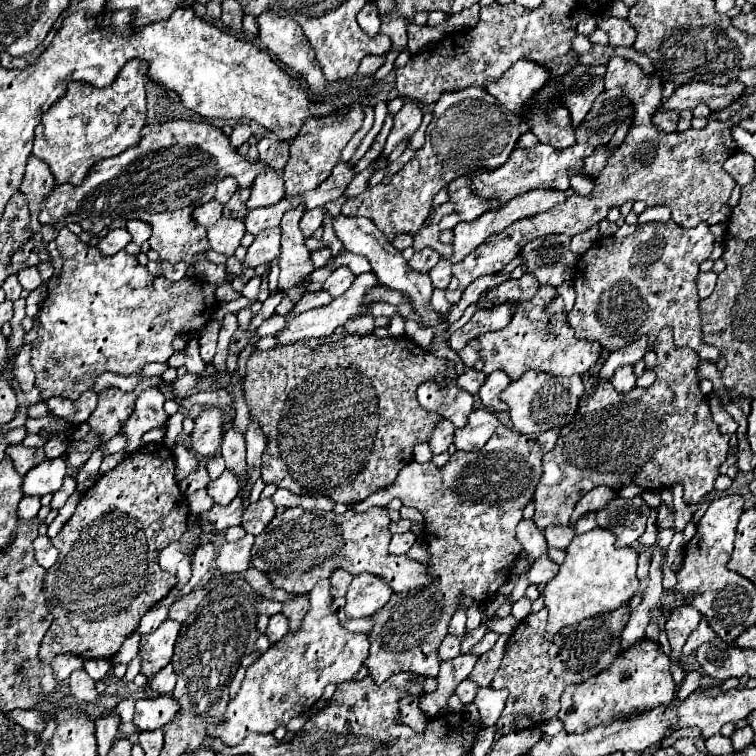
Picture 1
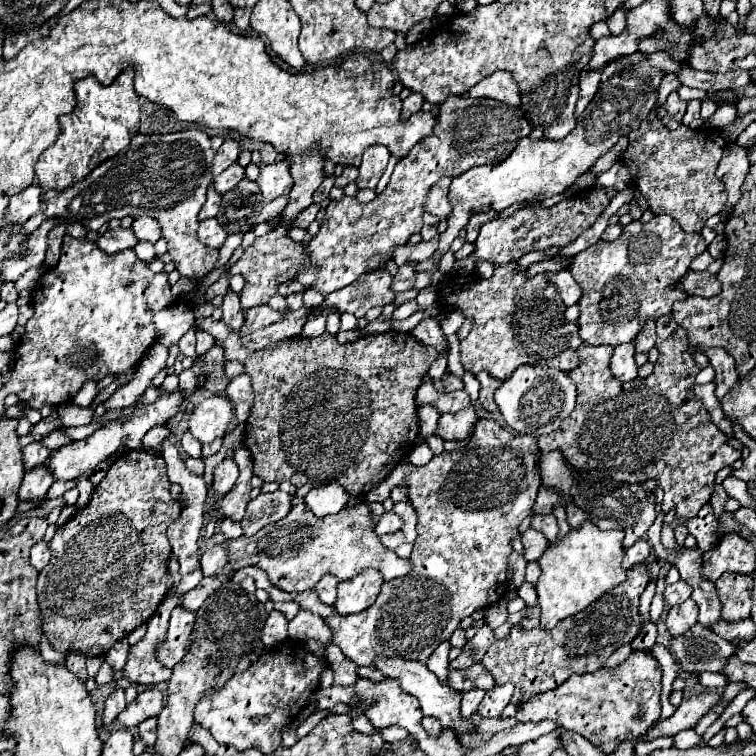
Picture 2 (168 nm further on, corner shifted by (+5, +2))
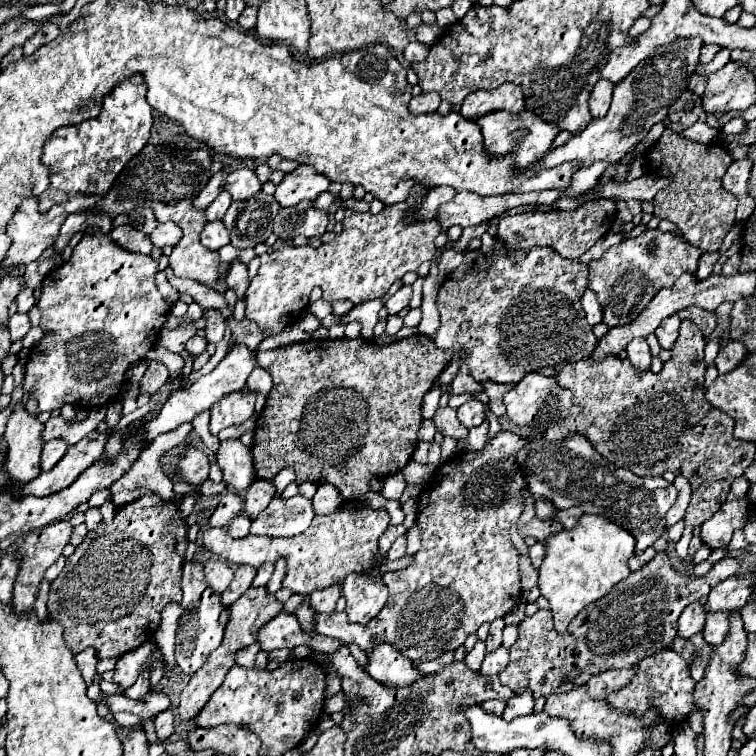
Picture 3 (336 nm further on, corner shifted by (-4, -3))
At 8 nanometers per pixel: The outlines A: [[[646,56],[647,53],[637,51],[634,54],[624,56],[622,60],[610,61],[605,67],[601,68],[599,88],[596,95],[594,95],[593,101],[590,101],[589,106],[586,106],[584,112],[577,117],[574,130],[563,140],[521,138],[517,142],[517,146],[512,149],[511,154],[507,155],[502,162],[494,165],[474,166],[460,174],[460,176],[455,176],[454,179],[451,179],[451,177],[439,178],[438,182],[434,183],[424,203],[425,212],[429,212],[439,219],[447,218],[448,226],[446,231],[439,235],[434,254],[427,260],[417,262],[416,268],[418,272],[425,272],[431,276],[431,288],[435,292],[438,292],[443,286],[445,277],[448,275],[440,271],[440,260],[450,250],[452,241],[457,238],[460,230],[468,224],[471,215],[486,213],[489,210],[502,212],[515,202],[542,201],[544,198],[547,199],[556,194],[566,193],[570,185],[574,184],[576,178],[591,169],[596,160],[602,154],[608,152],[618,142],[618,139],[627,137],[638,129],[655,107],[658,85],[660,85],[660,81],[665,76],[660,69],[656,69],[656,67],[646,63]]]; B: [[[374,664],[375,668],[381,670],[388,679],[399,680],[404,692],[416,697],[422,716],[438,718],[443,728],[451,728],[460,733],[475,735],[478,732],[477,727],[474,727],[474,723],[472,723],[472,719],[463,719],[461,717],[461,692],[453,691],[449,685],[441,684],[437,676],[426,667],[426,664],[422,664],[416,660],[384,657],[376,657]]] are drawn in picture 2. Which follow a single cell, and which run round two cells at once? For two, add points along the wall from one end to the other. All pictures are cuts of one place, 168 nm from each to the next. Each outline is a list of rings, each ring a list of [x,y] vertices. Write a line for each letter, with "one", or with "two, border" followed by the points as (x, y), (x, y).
A: two, border (451, 179), (448, 188), (450, 205), (448, 218)
B: one

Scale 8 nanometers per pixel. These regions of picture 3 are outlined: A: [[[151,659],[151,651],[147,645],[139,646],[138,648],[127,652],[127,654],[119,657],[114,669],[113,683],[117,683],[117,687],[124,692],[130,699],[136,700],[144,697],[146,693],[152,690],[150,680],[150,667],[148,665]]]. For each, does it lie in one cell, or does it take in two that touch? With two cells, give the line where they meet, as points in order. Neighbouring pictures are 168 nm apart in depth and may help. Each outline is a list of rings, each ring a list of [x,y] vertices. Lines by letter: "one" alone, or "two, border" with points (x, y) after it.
A: two, border (147, 665), (136, 678), (124, 692)

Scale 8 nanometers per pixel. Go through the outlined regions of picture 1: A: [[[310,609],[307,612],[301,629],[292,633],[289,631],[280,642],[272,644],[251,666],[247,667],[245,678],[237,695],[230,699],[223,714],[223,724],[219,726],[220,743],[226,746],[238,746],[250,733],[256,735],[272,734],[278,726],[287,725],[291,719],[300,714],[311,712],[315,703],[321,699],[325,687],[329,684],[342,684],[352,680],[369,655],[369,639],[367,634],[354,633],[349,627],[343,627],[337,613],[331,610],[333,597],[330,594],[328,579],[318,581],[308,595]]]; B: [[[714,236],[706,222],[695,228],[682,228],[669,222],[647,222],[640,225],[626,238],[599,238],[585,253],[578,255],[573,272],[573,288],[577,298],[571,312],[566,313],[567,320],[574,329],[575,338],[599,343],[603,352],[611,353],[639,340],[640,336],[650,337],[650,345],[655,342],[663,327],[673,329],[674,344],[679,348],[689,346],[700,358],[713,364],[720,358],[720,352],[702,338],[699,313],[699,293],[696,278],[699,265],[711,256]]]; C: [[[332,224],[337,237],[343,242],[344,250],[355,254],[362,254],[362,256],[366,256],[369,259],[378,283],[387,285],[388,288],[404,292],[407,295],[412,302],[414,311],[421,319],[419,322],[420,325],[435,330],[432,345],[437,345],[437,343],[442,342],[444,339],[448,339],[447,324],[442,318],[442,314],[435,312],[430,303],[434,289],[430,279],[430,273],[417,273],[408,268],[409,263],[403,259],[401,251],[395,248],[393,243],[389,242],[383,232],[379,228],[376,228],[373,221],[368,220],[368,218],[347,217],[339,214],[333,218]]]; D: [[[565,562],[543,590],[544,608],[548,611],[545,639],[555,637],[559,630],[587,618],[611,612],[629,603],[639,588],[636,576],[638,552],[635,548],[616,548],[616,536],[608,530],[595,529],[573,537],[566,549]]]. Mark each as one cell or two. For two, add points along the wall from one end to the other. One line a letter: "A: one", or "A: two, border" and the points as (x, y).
A: one
B: one
C: one
D: one

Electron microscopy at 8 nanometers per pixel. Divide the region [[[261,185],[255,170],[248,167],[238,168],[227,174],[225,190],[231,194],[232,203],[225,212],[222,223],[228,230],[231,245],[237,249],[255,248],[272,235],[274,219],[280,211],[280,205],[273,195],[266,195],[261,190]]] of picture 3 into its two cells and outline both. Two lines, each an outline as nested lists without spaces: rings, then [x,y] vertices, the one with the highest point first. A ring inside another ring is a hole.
[[[248,167],[236,169],[227,174],[225,190],[231,194],[234,201],[246,200],[262,191],[261,182],[255,170]]]
[[[259,191],[246,200],[232,200],[225,212],[224,223],[232,246],[237,249],[255,248],[272,235],[274,219],[280,205],[273,195]]]

